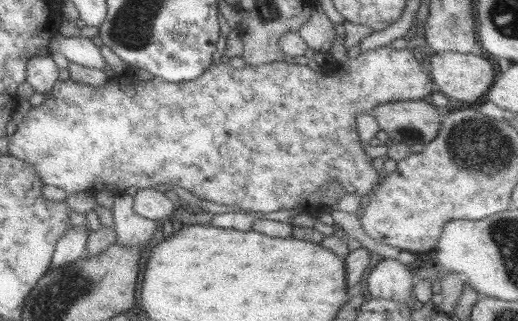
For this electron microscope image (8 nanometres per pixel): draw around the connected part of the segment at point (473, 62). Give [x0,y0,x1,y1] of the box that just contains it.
[430,52,495,103]

